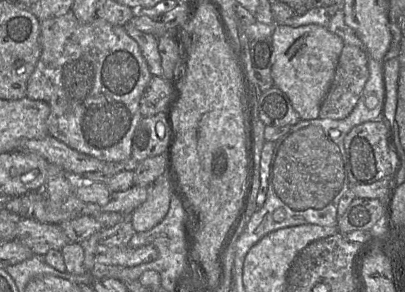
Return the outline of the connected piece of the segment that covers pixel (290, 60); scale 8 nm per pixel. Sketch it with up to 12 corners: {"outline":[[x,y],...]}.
{"outline":[[276,25],[274,86],[301,120],[319,118],[343,40]]}

